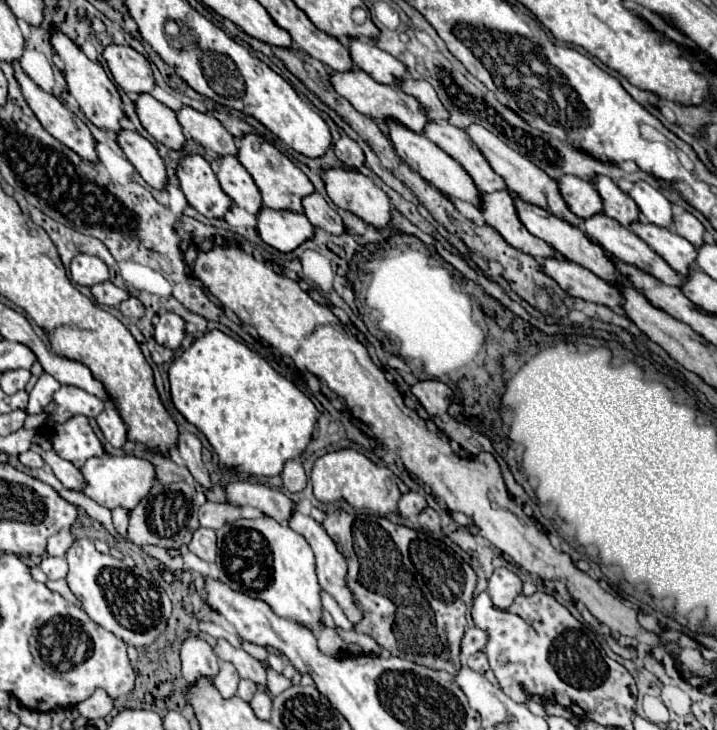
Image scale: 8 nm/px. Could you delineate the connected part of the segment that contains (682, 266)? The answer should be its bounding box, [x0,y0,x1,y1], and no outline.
[631,222,697,276]

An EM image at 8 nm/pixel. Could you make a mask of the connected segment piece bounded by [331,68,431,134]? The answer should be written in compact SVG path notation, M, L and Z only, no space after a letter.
M355 68L351 72L333 72L331 74L331 84L335 86L335 90L353 104L353 108L373 120L397 120L397 124L417 132L417 134L423 134L425 130L425 124L429 124L429 116L425 112L425 108L421 108L421 104L417 104L417 100L413 100L413 96L401 92L399 88L391 88L391 86L383 86L379 82L375 82L367 72Z

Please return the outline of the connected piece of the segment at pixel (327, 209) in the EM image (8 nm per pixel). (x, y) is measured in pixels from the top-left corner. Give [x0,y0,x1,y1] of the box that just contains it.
[303,192,345,234]

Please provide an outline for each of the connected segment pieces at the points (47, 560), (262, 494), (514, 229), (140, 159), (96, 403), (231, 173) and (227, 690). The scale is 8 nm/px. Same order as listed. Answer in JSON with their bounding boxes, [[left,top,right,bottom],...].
[[39,556,67,580],[225,482,293,522],[481,190,561,260],[117,130,165,190],[47,386,105,424],[217,156,263,214],[213,662,239,698]]

